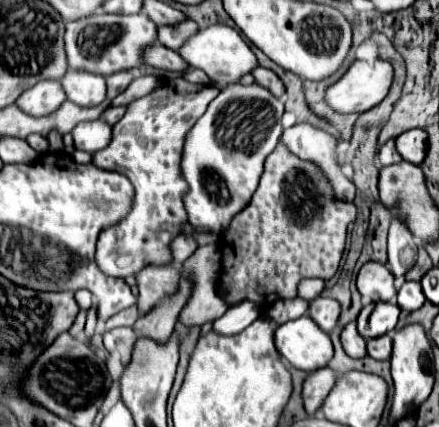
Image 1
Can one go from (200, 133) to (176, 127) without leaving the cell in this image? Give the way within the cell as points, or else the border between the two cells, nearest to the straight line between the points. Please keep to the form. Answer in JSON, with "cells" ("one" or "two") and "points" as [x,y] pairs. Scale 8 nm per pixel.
{"cells":"two","points":[[188,187],[186,180],[182,177],[180,167],[184,141],[187,132],[207,111],[209,104],[219,95],[220,91]]}

